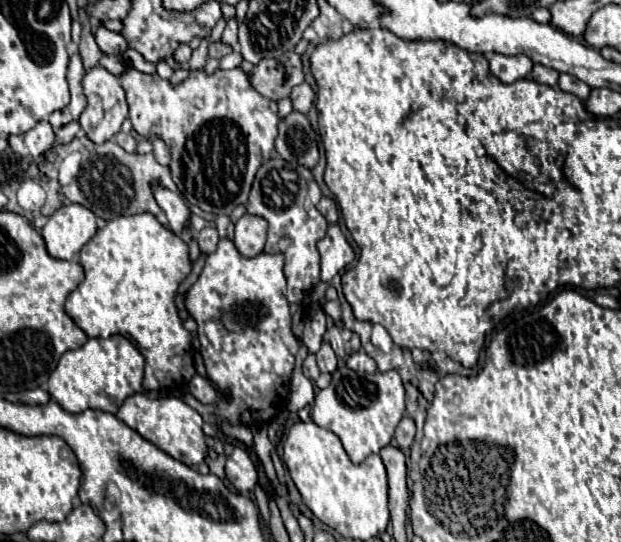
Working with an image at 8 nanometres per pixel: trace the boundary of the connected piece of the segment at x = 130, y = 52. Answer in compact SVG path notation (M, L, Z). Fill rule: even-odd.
M127 49L127 51L125 51L125 61L127 61L131 67L135 67L135 69L139 69L139 71L143 71L143 73L153 73L153 71L155 71L155 63L145 61L143 55L141 55L139 51L135 51L135 49Z

